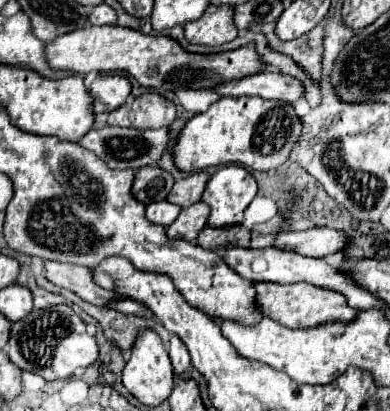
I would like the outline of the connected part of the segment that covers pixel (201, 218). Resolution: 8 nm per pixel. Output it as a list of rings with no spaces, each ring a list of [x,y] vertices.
[[[195,202],[193,206],[185,208],[171,226],[167,226],[167,234],[171,238],[195,242],[199,232],[207,226],[207,218],[209,218],[209,204]]]

